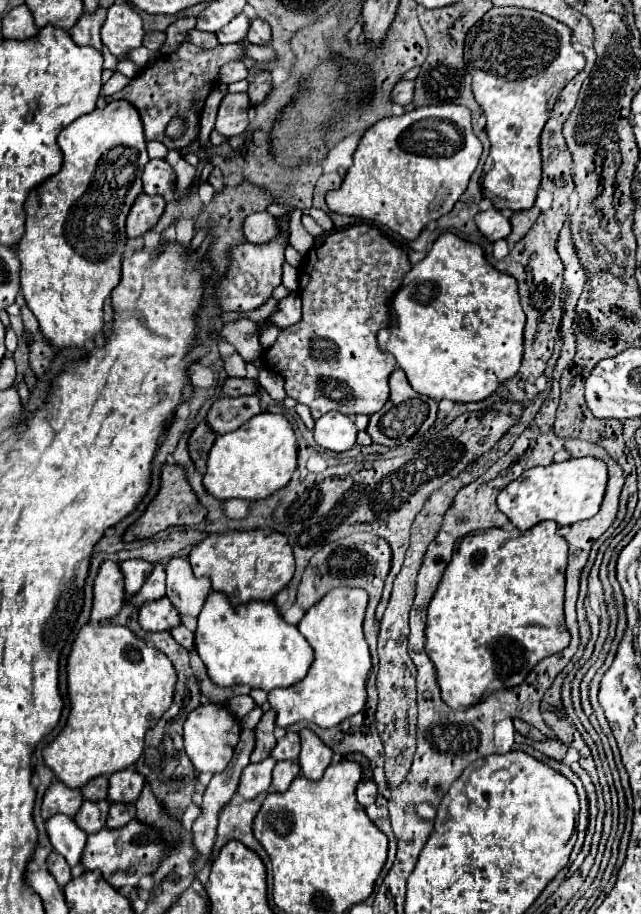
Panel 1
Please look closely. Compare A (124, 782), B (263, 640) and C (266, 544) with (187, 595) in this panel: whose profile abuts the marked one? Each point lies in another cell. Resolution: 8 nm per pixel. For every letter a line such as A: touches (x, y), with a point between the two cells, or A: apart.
A: apart
B: touches (203, 603)
C: touches (199, 575)

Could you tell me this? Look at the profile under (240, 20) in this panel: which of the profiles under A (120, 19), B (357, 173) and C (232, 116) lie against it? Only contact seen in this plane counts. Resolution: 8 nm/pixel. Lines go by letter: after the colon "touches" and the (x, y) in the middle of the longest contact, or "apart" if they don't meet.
A: apart
B: apart
C: apart

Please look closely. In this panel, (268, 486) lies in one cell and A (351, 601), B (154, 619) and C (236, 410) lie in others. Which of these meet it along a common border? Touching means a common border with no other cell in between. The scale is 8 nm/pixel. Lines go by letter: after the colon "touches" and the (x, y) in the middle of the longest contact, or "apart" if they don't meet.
A: apart
B: apart
C: touches (241, 425)

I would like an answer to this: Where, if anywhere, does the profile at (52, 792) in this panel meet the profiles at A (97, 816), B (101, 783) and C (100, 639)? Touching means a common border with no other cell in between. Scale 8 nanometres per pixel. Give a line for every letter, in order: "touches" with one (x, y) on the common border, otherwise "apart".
A: touches (79, 809)
B: touches (81, 794)
C: touches (67, 785)

